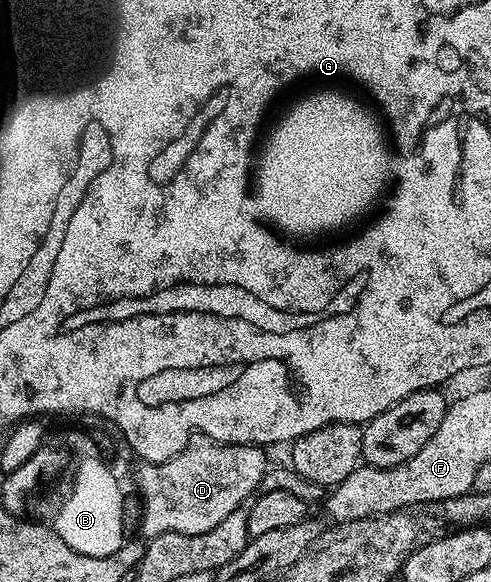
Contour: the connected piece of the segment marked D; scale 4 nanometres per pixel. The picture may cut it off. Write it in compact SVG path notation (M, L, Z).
M192 443L167 461L140 464L144 538L162 533L201 535L217 527L221 519L240 509L258 490L261 479L269 471L267 457L263 454L266 452L258 445L202 444Z

